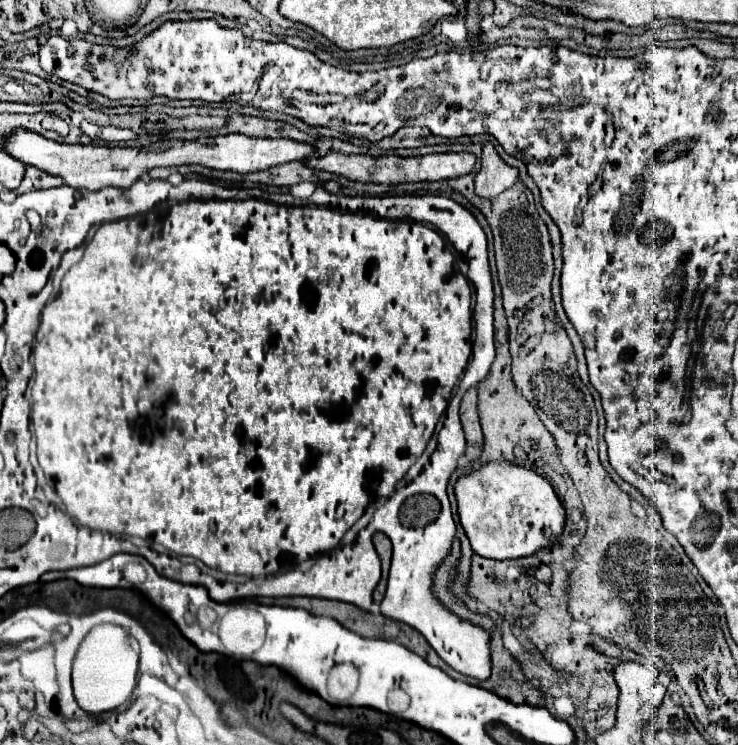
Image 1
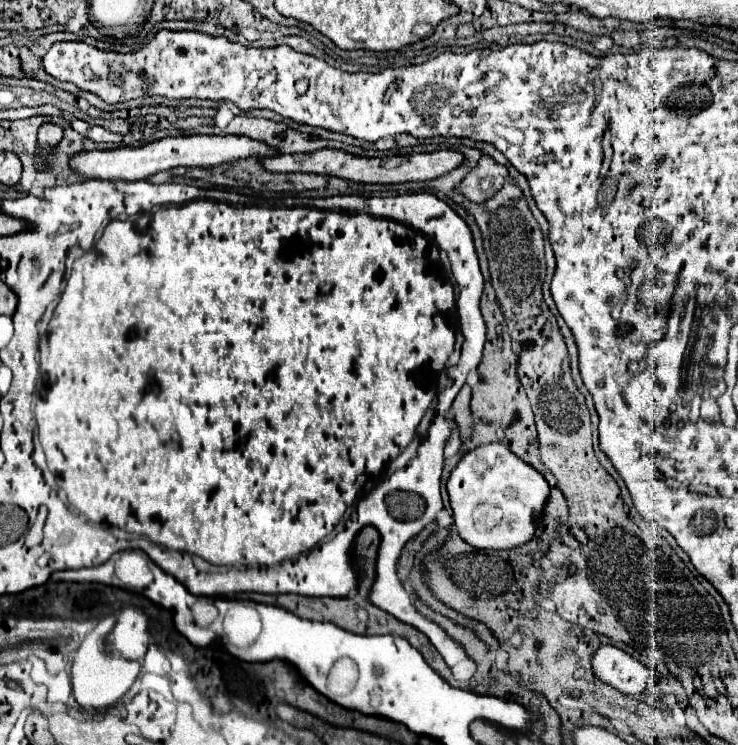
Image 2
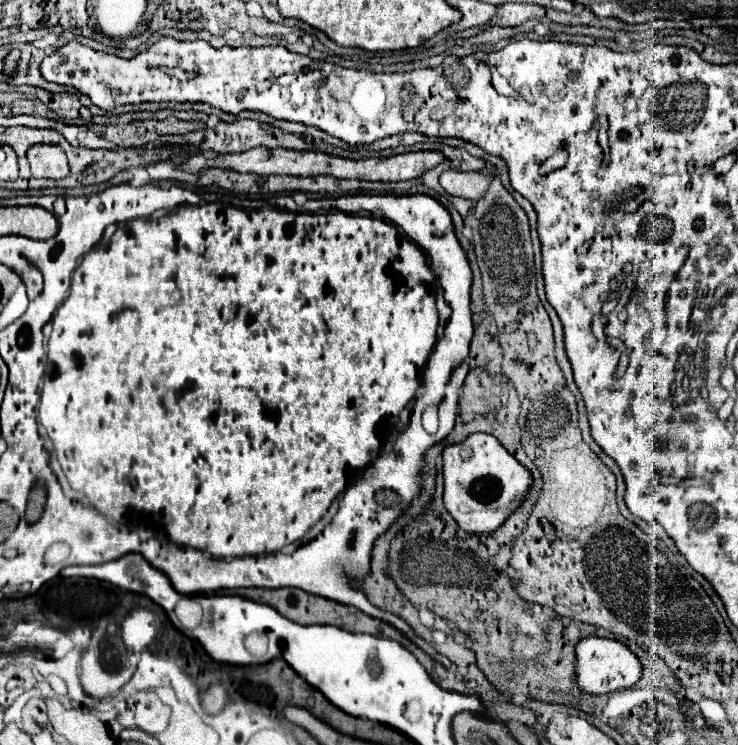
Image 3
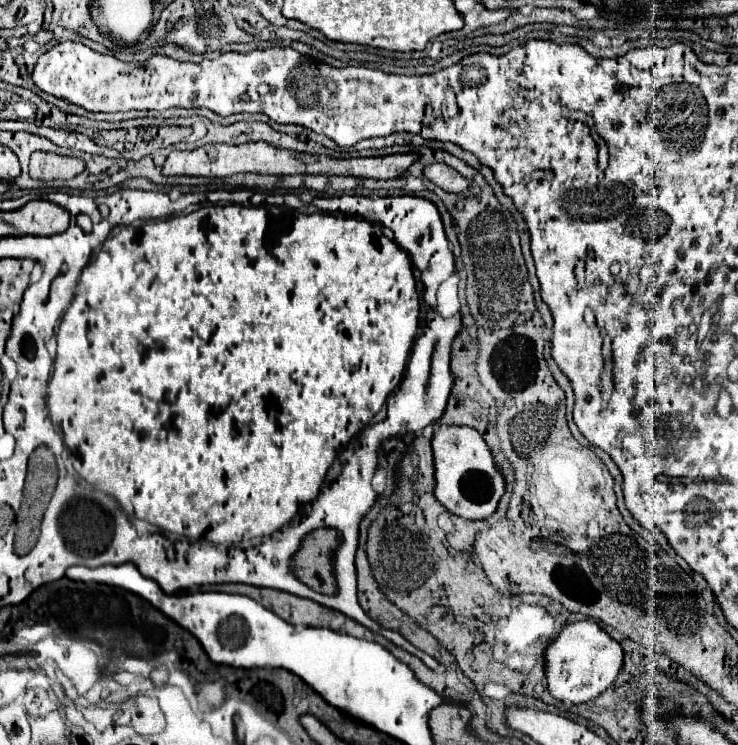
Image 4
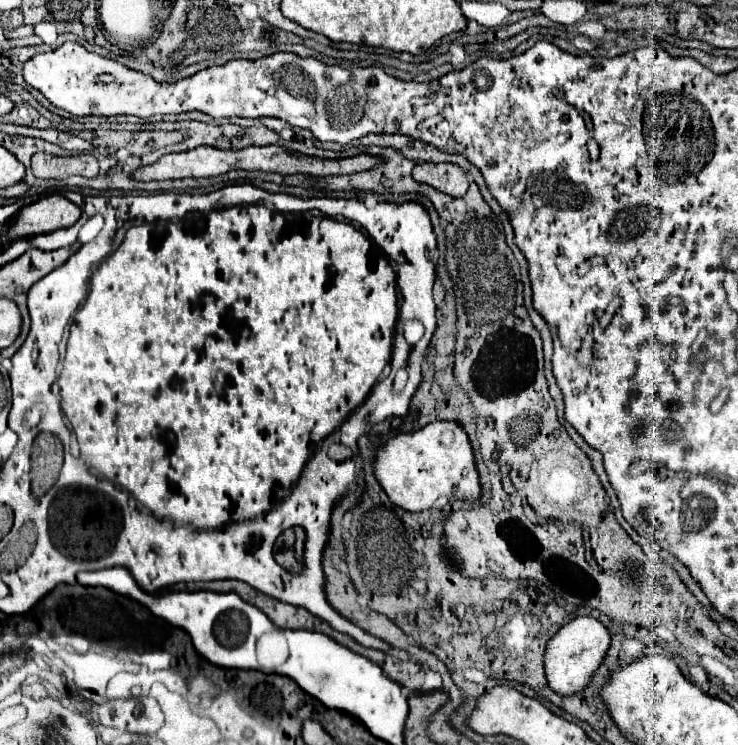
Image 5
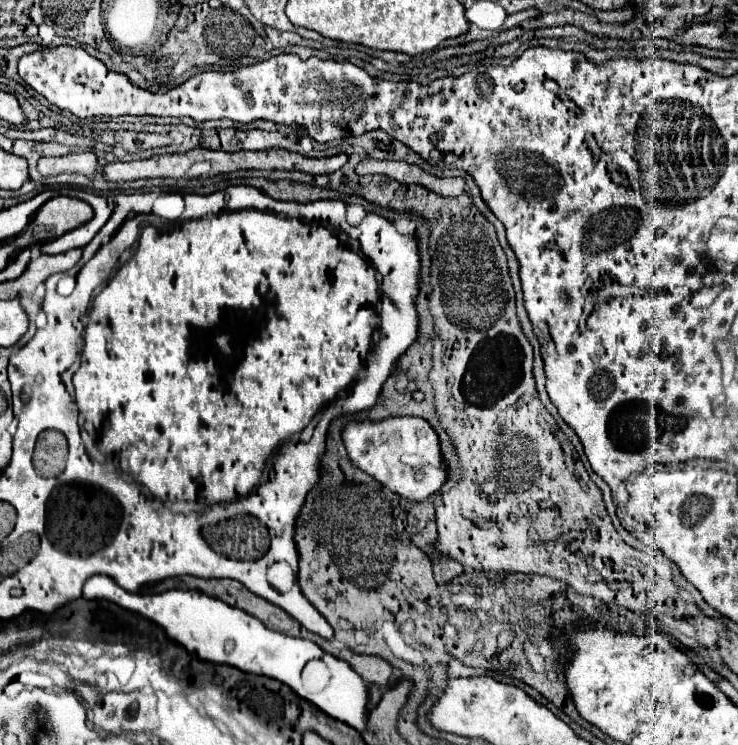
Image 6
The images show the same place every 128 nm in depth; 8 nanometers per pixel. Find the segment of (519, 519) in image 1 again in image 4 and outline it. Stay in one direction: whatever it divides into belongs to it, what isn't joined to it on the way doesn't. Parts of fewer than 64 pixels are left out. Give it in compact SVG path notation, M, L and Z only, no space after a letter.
M440 424L432 436L434 454L434 498L452 514L468 520L488 518L504 494L504 478L484 446L482 436L468 426Z

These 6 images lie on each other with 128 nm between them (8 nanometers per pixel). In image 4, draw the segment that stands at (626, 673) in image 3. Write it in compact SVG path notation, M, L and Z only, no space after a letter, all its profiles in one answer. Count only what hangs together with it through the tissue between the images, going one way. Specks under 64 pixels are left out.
M582 620L568 624L544 650L544 674L548 690L560 700L588 702L602 694L618 676L622 668L622 648L610 638L594 620Z

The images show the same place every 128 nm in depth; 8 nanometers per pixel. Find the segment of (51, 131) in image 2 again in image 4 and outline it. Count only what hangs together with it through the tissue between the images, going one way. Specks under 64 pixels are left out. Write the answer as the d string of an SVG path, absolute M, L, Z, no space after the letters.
M34 152L30 158L30 176L34 180L70 180L84 168L84 160L52 152Z

